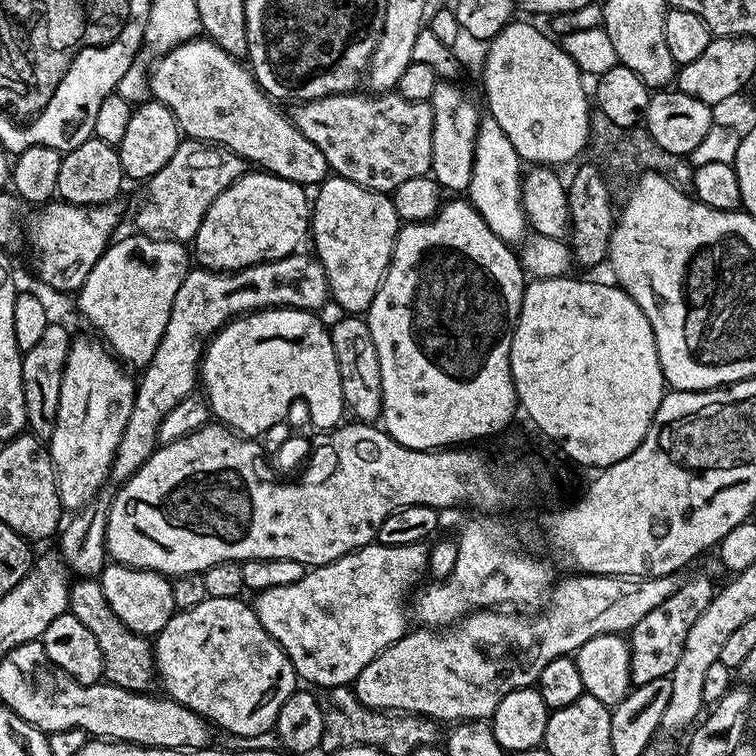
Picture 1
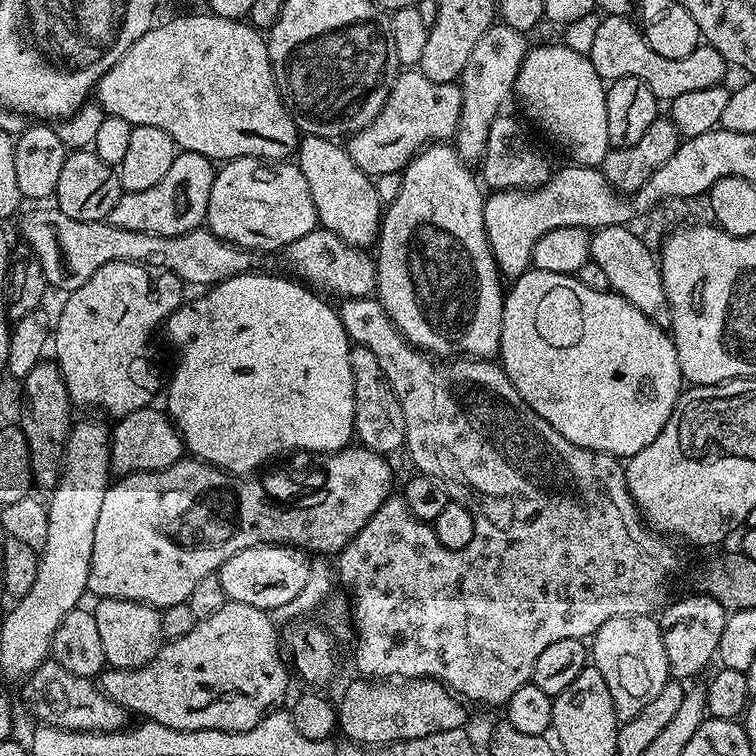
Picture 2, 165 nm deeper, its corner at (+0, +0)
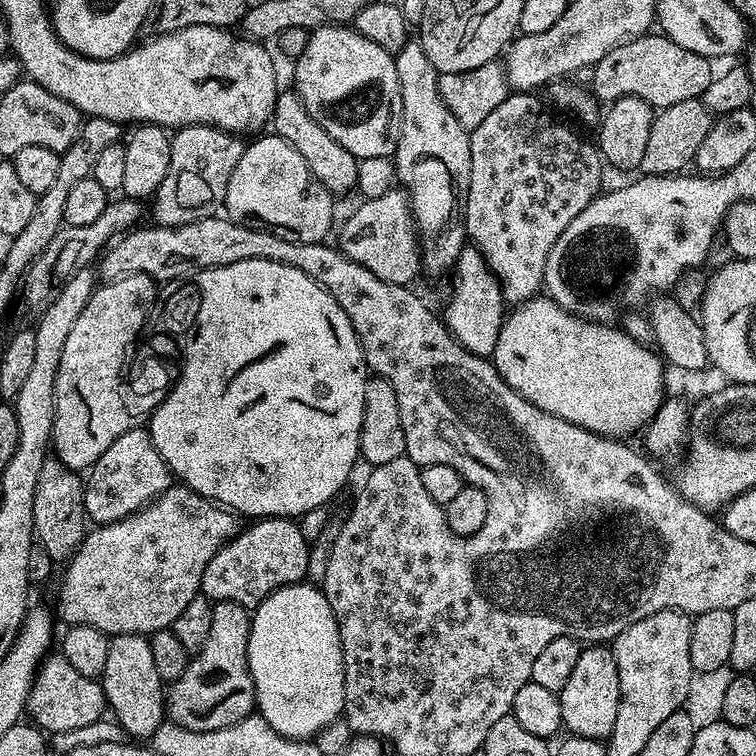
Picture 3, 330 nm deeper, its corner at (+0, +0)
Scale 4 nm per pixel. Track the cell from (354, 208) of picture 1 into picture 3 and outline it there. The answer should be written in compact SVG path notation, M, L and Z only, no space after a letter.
M281 91L277 95L276 109L272 112L270 124L271 127L276 127L273 128L275 135L290 142L290 146L294 146L294 150L298 150L298 154L302 154L302 158L306 158L312 171L312 177L321 186L333 194L344 192L347 188L355 189L358 178L356 156L350 154L350 150L346 150L346 146L338 146L338 142L334 142L334 138L330 138L330 134L326 134L326 130L322 130L322 126L318 126L318 122L314 122L314 118L306 110L306 106L295 91Z

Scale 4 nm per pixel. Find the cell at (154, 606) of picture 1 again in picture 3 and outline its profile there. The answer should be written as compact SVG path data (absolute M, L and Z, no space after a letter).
M122 634L111 637L108 645L110 651L106 653L106 670L104 675L99 677L99 682L104 687L104 699L107 707L116 723L127 735L129 732L132 736L151 738L158 730L158 726L165 723L166 720L166 684L154 668L149 637Z

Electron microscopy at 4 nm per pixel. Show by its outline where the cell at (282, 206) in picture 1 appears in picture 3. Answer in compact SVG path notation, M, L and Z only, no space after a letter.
M275 134L264 135L257 135L253 139L257 140L245 147L242 158L238 158L238 166L234 166L234 174L230 174L230 186L226 186L223 206L227 219L251 228L265 228L267 232L278 234L278 238L286 238L286 242L327 241L328 231L332 228L333 193L312 177L306 158L302 158L302 154L298 154L290 142Z

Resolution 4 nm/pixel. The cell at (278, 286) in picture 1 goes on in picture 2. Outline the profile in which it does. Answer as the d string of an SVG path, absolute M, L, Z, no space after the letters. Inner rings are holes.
M317 226L310 234L302 234L282 250L295 275L313 289L333 292L336 298L353 300L359 296L371 297L376 290L376 261L367 251L347 244L338 234ZM309 280L309 281L308 281ZM320 288L325 288L320 289ZM328 291L328 292L327 292Z

